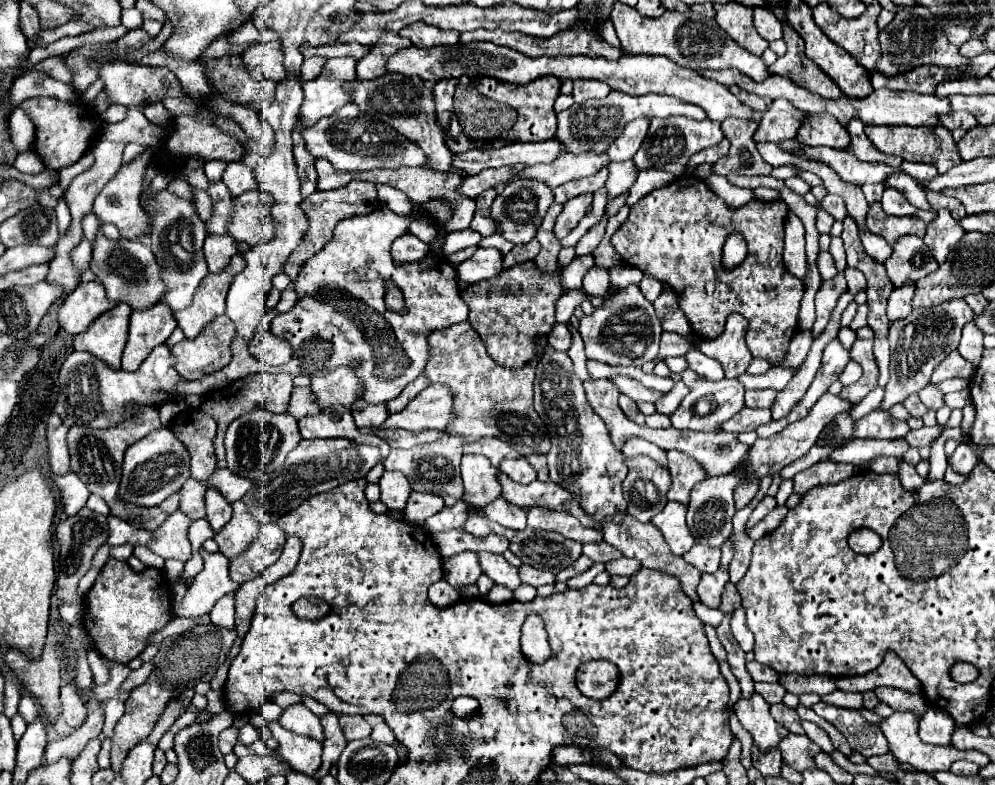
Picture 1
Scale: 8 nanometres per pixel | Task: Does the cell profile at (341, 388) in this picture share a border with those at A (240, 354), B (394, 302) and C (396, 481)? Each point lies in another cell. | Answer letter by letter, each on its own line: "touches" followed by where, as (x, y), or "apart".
A: touches (352, 370)
B: apart
C: apart

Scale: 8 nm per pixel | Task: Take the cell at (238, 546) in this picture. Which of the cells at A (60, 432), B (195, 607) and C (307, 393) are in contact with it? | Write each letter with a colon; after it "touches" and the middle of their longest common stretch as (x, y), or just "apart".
A: apart
B: touches (223, 554)
C: apart

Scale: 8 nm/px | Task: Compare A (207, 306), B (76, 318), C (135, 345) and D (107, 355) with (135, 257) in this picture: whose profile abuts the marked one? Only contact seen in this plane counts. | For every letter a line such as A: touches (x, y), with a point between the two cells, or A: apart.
A: apart
B: touches (105, 291)
C: touches (147, 308)
D: touches (127, 305)

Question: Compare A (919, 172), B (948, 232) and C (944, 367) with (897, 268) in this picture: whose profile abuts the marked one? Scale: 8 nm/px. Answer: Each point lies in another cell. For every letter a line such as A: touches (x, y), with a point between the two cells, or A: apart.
A: apart
B: touches (930, 251)
C: apart

